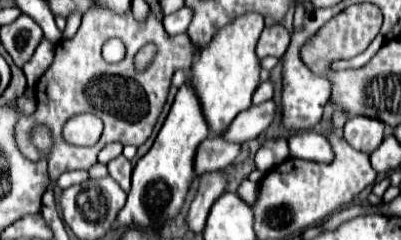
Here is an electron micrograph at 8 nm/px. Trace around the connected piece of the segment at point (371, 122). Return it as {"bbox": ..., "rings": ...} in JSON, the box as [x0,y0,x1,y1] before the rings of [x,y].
{"bbox":[343,115,385,153],"rings":[[[355,115],[345,123],[343,131],[345,131],[345,139],[351,147],[371,153],[381,145],[383,135],[385,135],[385,125],[379,123],[379,119]]]}

